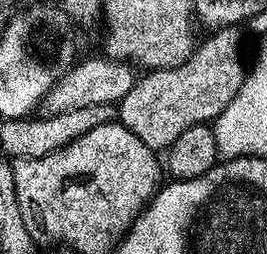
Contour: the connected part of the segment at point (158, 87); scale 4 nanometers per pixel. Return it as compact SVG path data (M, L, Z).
M223 26L221 30L211 31L204 43L197 45L182 64L177 66L162 66L152 68L148 74L137 77L136 83L126 92L126 96L118 104L118 121L142 144L146 144L150 149L157 152L167 151L168 146L182 136L182 132L191 126L211 123L238 96L238 88L242 88L246 73L246 62L244 66L244 38L240 35L240 26Z

